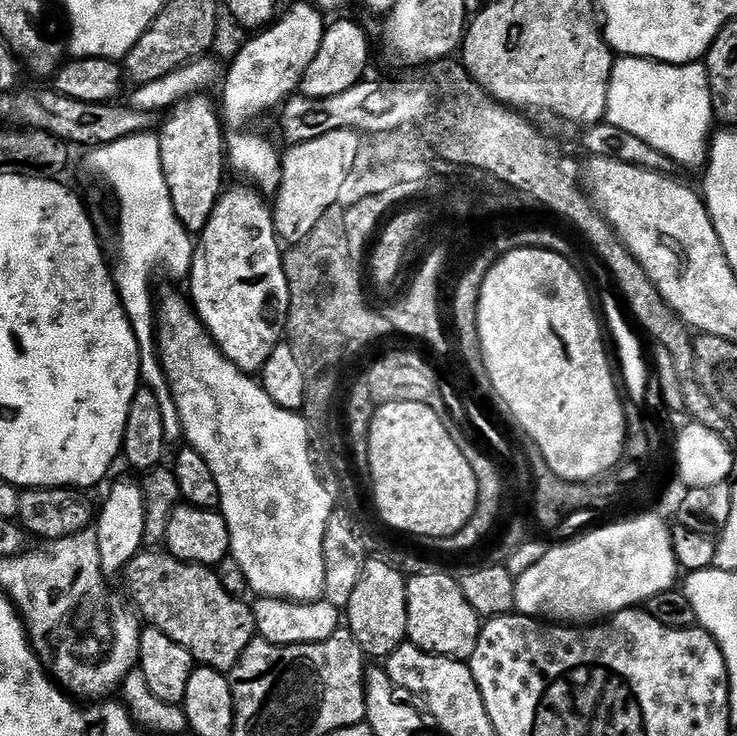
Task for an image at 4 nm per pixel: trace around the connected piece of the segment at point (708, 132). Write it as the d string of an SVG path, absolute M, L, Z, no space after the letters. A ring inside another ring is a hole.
M620 56L613 63L607 123L662 150L675 165L697 170L707 165L715 116L707 63L663 64L637 56Z

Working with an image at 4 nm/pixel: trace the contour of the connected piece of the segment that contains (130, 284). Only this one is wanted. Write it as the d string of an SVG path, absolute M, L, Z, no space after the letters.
M151 131L122 138L118 142L102 144L91 149L88 168L101 176L112 187L116 204L120 207L120 265L115 265L114 279L120 290L120 300L132 323L141 349L155 349L158 328L154 323L154 296L152 300L152 275L165 268L172 276L187 277L192 271L194 240L182 226L166 186L162 170L160 137Z

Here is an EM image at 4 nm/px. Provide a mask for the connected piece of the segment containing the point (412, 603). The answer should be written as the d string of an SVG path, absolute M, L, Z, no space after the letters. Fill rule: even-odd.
M429 570L417 576L408 576L408 640L430 654L449 656L451 660L471 661L474 646L482 627L482 618L474 610L462 590L460 580L448 572Z

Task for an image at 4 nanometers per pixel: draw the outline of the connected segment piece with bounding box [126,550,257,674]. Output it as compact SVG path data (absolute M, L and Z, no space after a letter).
M141 550L128 564L128 588L132 591L131 603L151 627L162 630L178 646L190 650L197 665L217 668L231 673L242 658L246 646L257 635L251 607L241 597L231 596L222 586L219 575L203 564L187 564L174 558L167 550Z

